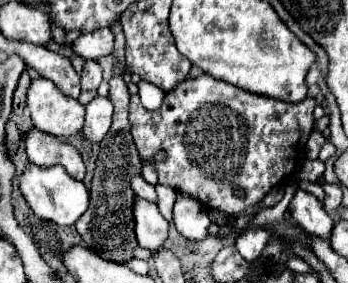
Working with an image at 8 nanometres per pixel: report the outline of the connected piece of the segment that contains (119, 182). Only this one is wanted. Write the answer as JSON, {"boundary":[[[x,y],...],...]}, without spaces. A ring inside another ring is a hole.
{"boundary":[[[114,19],[114,23],[108,25],[114,31],[114,51],[112,57],[116,59],[116,67],[112,71],[112,77],[108,81],[110,85],[110,101],[114,103],[114,121],[110,131],[100,143],[100,153],[96,159],[96,169],[92,177],[92,187],[90,187],[90,207],[88,211],[78,219],[76,231],[80,233],[82,241],[96,253],[102,255],[102,259],[110,259],[114,263],[126,265],[130,259],[134,259],[134,251],[138,247],[136,235],[134,235],[134,199],[136,193],[132,189],[132,179],[142,173],[142,161],[136,151],[136,145],[130,135],[130,125],[128,125],[128,87],[122,79],[122,73],[126,69],[124,63],[125,35],[122,33],[120,19]]]}

